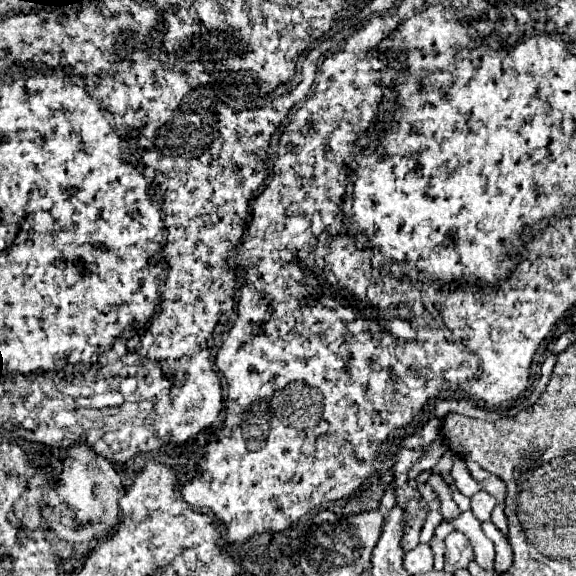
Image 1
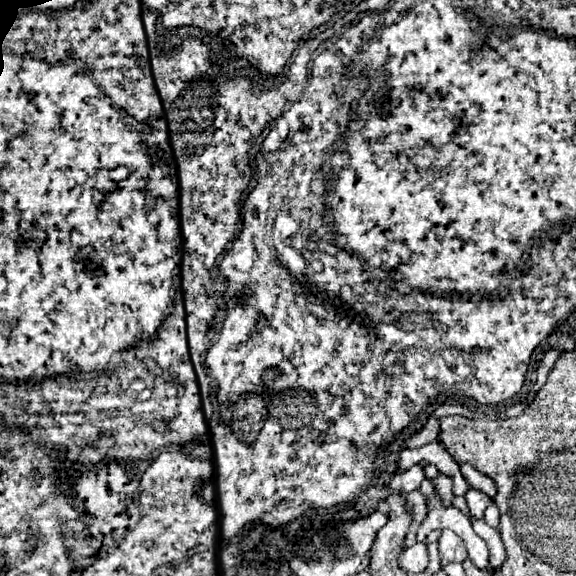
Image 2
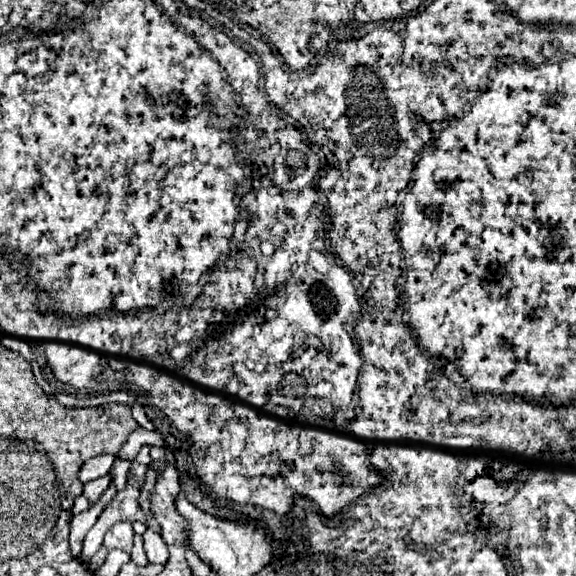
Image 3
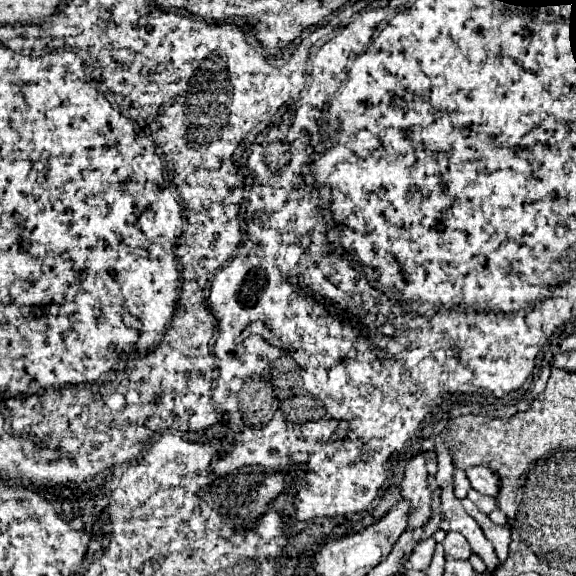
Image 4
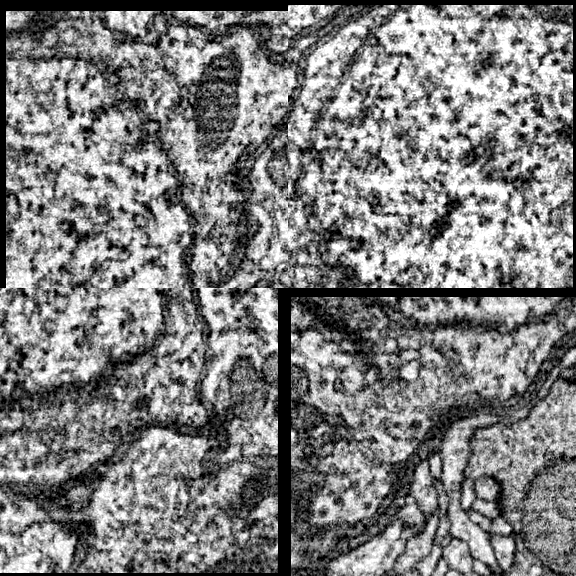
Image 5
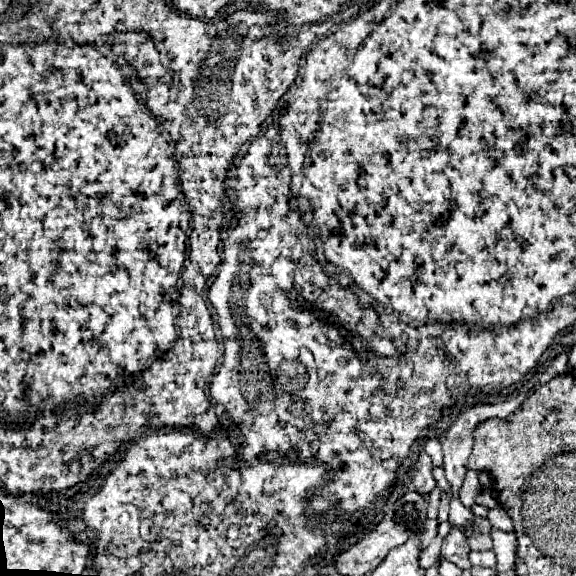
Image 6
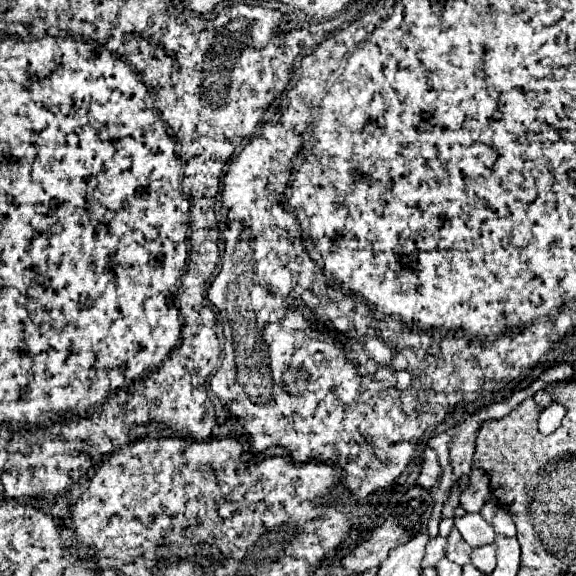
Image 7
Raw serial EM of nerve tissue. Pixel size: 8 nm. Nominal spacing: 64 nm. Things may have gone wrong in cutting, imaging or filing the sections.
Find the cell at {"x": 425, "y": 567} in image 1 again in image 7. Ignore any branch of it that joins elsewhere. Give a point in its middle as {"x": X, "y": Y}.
{"x": 435, "y": 551}

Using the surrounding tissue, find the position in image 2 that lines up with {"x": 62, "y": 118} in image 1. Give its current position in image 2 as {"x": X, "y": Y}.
{"x": 71, "y": 117}

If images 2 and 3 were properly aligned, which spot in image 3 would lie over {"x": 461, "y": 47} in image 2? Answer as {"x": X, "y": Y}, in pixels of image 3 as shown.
{"x": 108, "y": 53}

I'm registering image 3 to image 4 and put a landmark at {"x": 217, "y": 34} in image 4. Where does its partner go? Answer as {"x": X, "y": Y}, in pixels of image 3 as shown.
{"x": 358, "y": 37}

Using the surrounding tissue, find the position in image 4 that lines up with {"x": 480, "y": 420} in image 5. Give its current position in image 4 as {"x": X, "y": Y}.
{"x": 477, "y": 412}

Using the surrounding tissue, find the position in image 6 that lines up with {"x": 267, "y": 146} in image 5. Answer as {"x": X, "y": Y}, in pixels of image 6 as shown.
{"x": 262, "y": 136}

